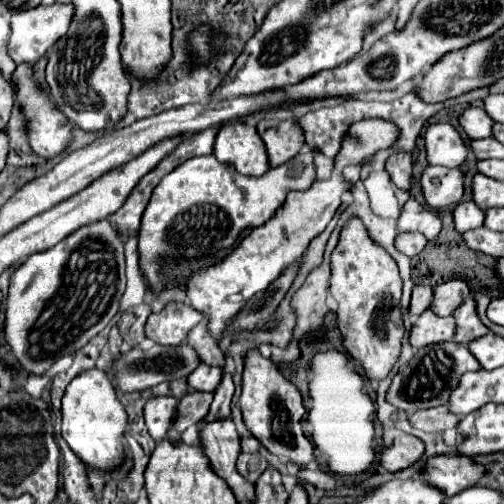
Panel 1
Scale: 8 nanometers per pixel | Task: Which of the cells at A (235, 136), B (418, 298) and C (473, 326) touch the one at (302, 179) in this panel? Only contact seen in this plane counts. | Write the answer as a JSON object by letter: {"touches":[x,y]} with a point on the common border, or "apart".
{"A":{"touches":[238,171]},"B":"apart","C":"apart"}

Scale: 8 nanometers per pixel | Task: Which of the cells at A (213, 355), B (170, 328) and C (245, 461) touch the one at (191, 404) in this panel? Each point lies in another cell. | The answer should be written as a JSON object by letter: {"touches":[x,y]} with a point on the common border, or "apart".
{"A":"apart","B":"apart","C":"apart"}

